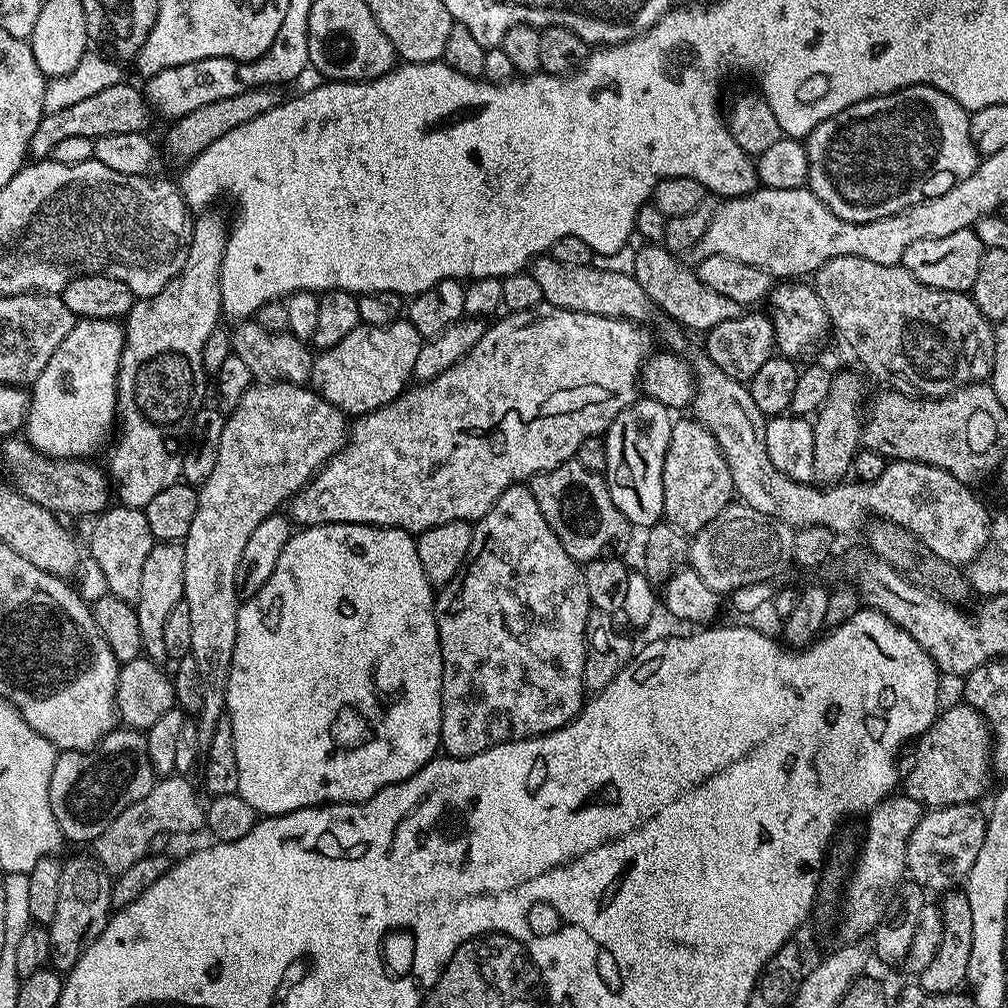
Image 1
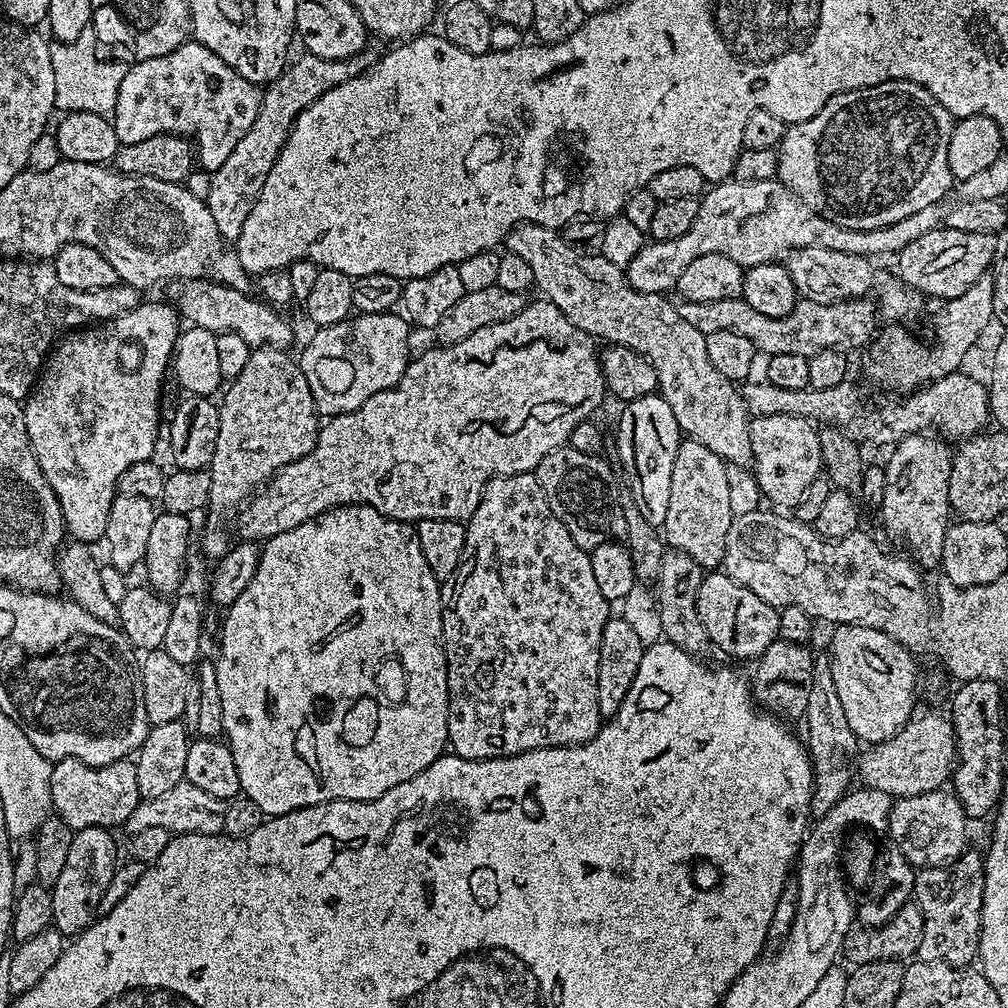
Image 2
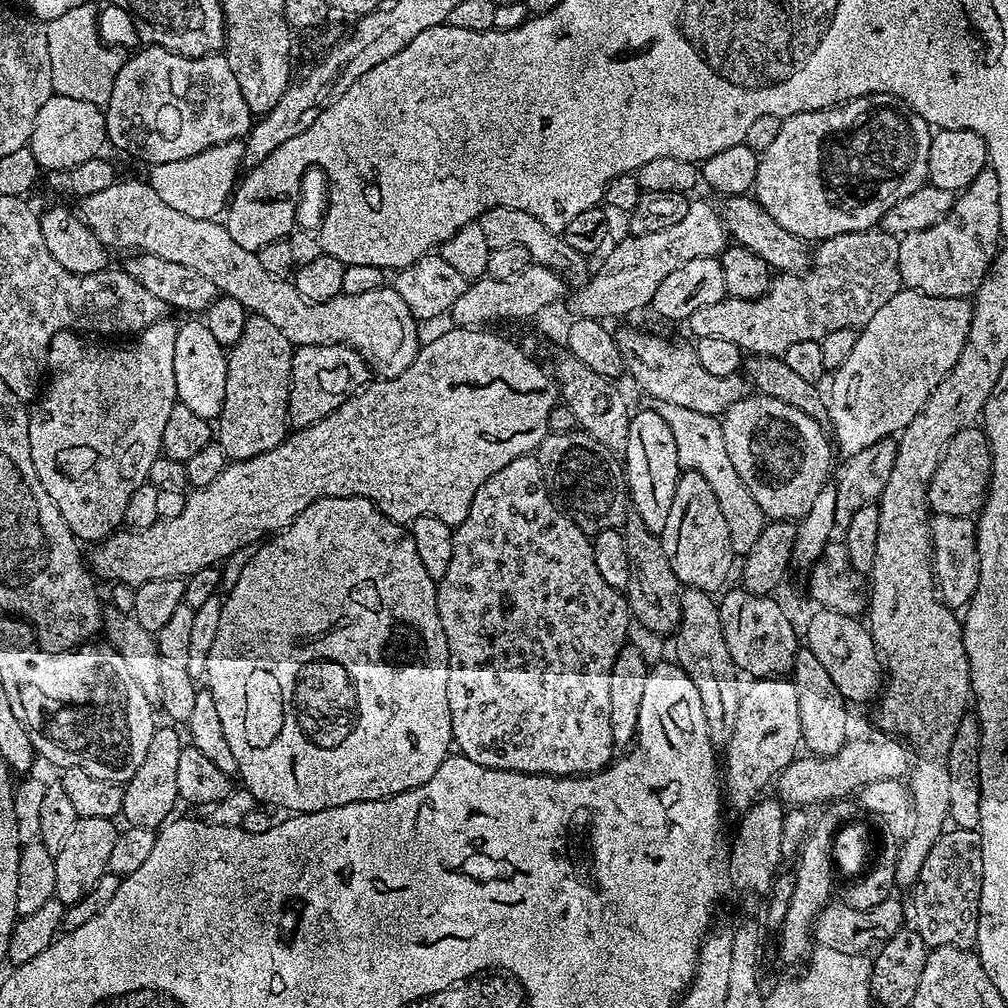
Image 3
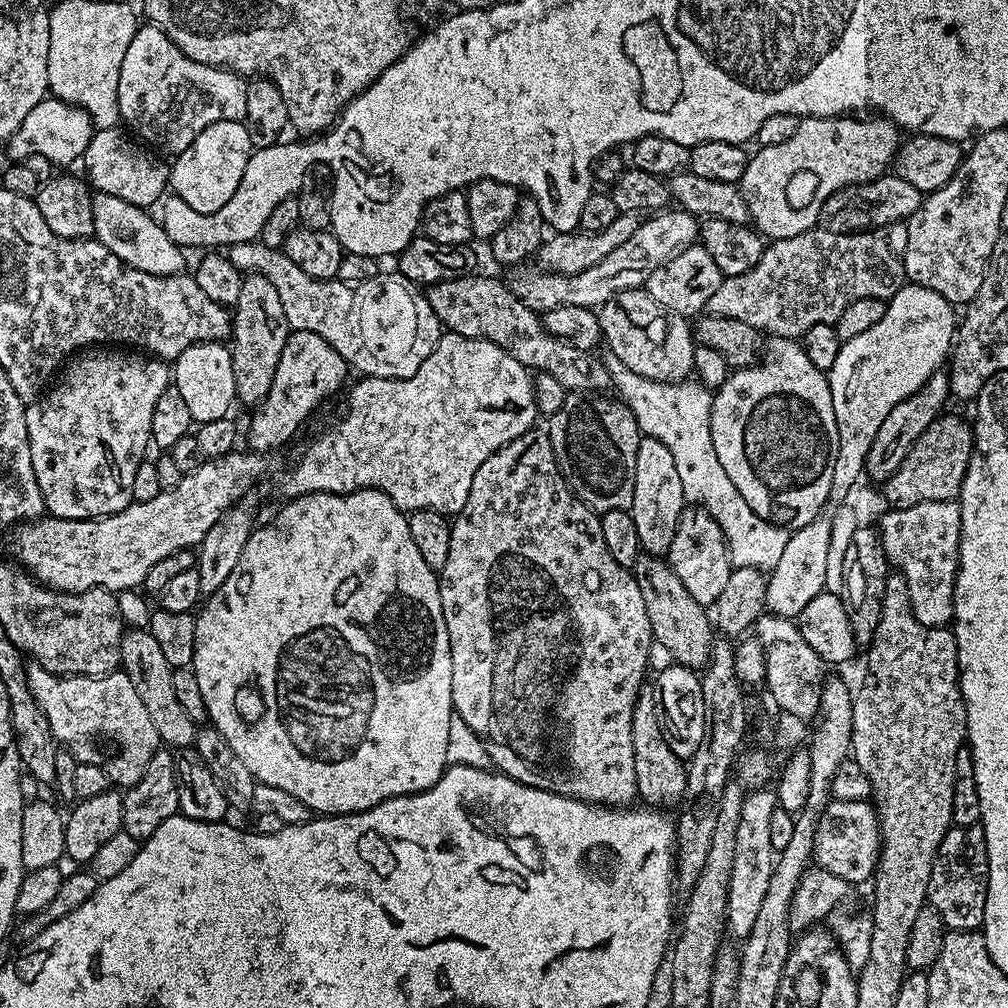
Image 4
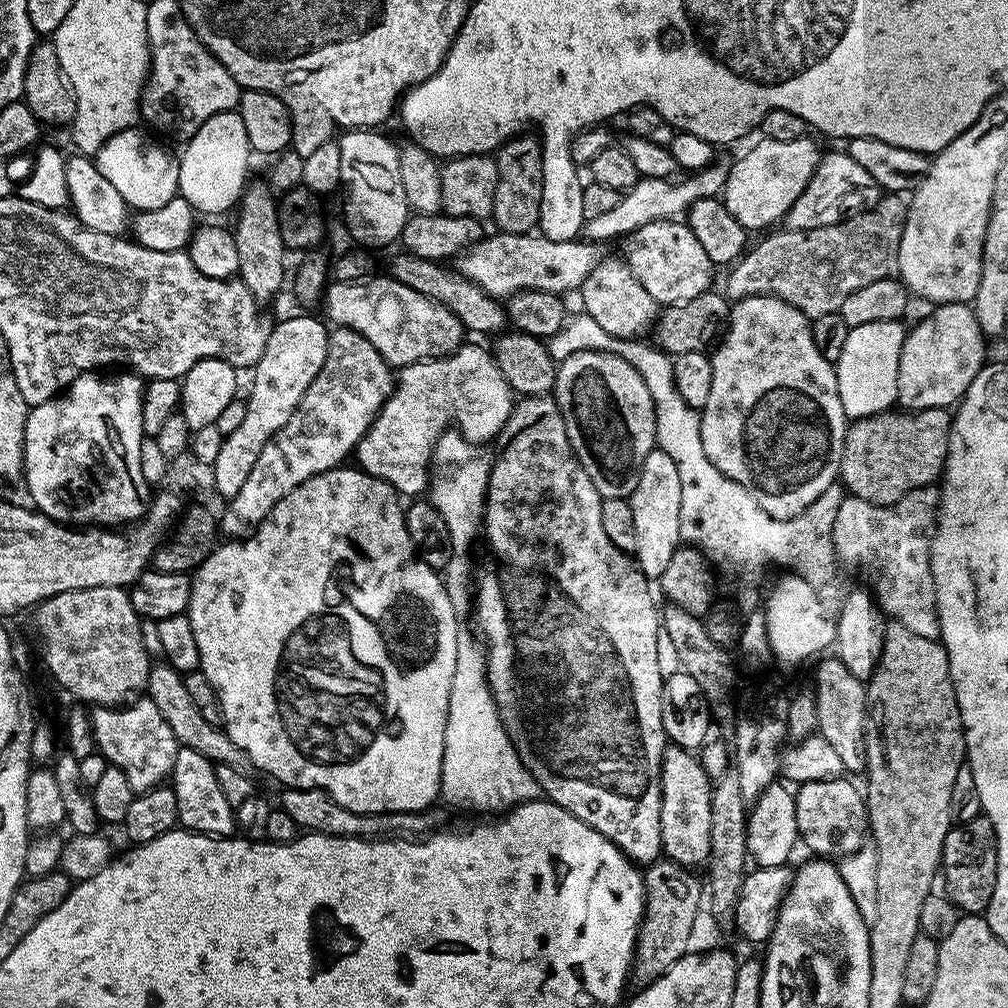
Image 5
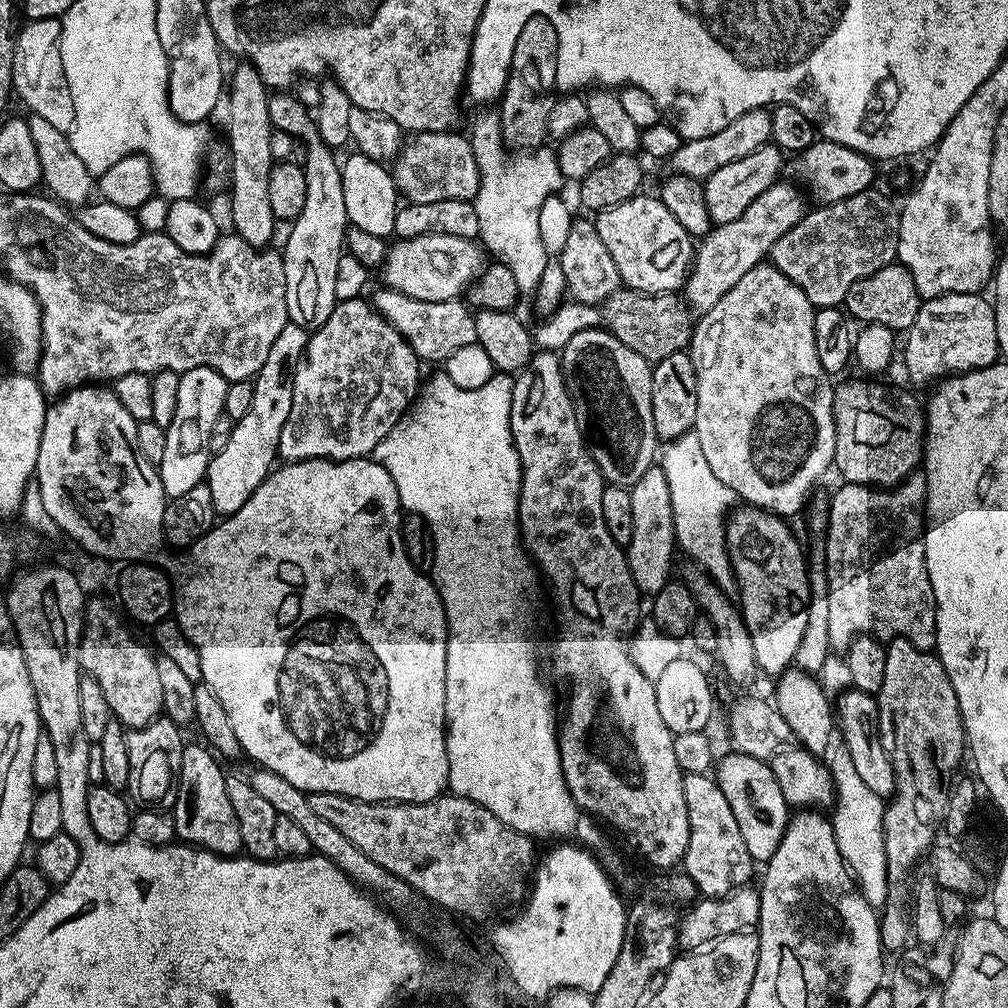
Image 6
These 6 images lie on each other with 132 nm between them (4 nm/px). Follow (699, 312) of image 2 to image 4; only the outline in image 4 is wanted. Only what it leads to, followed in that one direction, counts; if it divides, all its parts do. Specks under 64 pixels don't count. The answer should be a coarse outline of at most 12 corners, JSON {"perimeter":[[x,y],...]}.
{"perimeter":[[907,223],[817,226],[726,276],[707,311],[773,336],[906,283]]}

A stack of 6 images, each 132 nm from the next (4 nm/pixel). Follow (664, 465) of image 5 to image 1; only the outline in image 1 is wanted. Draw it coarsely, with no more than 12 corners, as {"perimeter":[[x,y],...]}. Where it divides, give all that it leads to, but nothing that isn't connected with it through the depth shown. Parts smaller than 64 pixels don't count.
{"perimeter":[[638,398],[604,436],[610,498],[629,524],[664,520],[673,413]]}

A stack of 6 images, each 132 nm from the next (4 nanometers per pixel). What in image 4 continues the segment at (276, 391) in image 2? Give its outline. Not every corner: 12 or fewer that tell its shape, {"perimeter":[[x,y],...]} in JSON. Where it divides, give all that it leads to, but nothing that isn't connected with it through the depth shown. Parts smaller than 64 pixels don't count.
{"perimeter":[[245,275],[230,337],[236,399],[266,398],[289,331],[270,278]]}

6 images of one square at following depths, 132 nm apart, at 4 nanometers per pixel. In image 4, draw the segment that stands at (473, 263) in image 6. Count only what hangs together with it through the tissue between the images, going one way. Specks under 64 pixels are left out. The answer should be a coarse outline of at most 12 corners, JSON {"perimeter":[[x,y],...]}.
{"perimeter":[[649,215],[578,274],[516,266],[507,286],[537,314],[593,310],[697,243],[697,217]]}

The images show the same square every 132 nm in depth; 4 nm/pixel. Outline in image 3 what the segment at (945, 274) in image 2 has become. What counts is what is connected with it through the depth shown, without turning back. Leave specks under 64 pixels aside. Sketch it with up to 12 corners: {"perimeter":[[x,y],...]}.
{"perimeter":[[985,170],[950,214],[899,237],[900,279],[971,297],[1002,244]]}

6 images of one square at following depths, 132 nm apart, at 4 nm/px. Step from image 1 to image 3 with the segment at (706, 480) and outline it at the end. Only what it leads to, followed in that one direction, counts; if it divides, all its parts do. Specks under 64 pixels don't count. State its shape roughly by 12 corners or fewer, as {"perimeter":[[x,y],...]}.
{"perimeter":[[688,470],[658,535],[684,588],[716,594],[732,572],[730,526]]}

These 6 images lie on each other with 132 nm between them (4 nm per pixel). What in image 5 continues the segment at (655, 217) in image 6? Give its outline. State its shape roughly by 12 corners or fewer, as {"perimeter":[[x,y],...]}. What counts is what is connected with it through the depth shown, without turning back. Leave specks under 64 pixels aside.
{"perimeter":[[679,219],[627,237],[627,266],[657,305],[713,287],[714,265]]}

